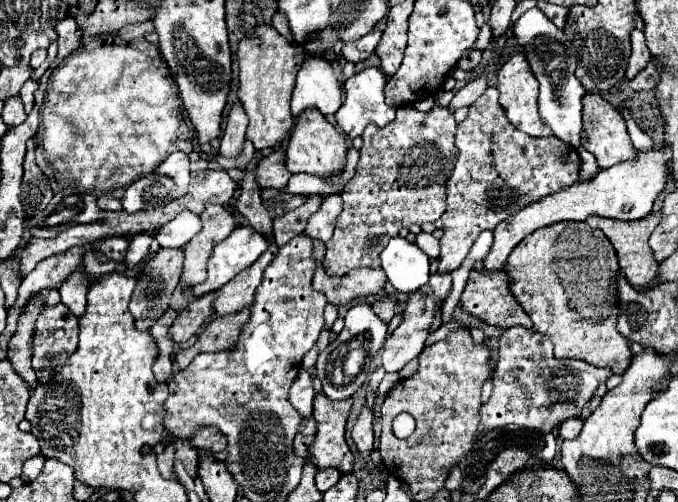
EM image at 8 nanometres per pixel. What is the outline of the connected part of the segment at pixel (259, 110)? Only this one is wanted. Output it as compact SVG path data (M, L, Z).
M268 23L254 27L254 31L244 35L244 39L238 43L238 99L242 101L244 111L250 117L246 139L252 141L258 151L282 145L286 135L292 131L294 117L290 113L290 95L302 63L304 51L282 37Z

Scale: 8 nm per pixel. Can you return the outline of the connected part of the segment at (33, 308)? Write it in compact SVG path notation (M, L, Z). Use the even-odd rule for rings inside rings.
M36 293L36 297L32 297L32 301L26 305L24 313L20 315L20 325L14 333L14 337L8 343L8 359L14 365L16 373L30 385L36 387L38 379L36 373L30 365L32 359L32 333L36 331L36 317L42 313L44 309L44 297L40 293Z

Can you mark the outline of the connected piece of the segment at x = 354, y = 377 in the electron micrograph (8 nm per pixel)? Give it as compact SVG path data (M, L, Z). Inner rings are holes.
M360 303L352 305L344 317L344 329L342 333L326 347L326 351L320 353L316 363L316 377L322 381L322 391L330 399L348 399L352 397L368 379L370 361L376 351L386 341L386 323L382 323L370 305Z

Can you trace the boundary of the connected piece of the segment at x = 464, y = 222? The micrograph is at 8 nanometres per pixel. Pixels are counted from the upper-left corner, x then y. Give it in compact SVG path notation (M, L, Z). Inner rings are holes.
M488 87L470 107L468 117L458 125L456 131L456 147L458 159L454 163L454 171L448 177L446 185L446 211L442 215L444 237L440 239L440 273L454 271L466 259L472 243L484 229L494 229L512 213L520 211L528 203L538 201L550 193L556 193L578 181L580 173L580 155L576 149L568 149L558 137L542 137L534 139L522 131L518 131L506 117L502 105L498 103L498 89Z

